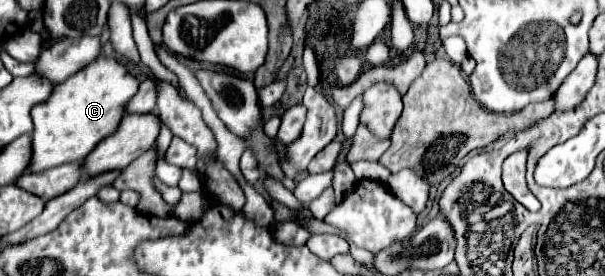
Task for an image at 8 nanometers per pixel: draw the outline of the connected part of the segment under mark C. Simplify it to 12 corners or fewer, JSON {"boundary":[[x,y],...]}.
{"boundary":[[95,58],[31,110],[31,164],[81,162],[117,130],[137,78]]}

